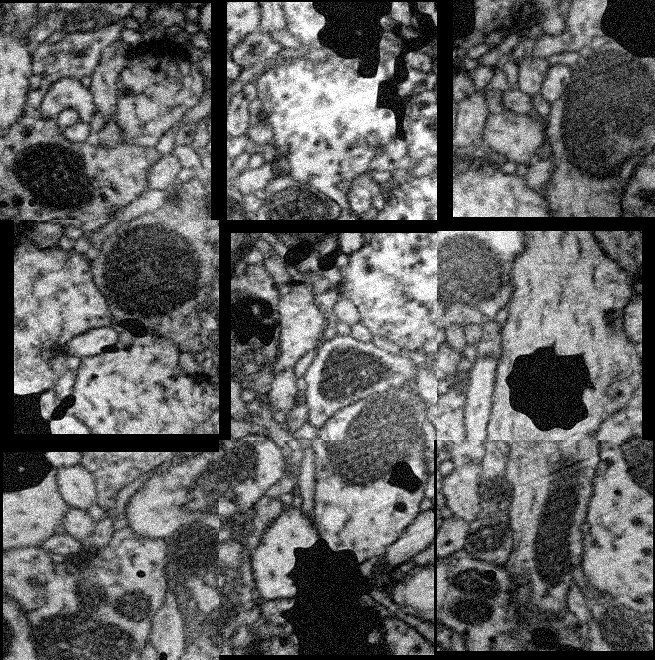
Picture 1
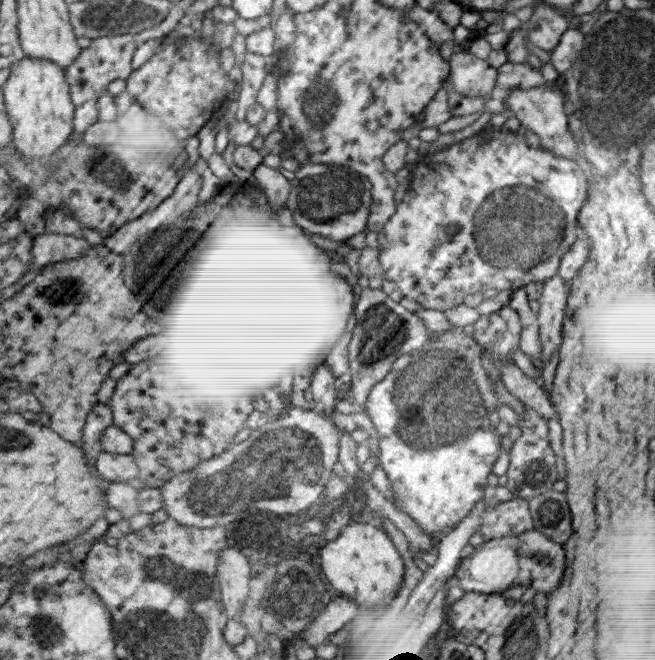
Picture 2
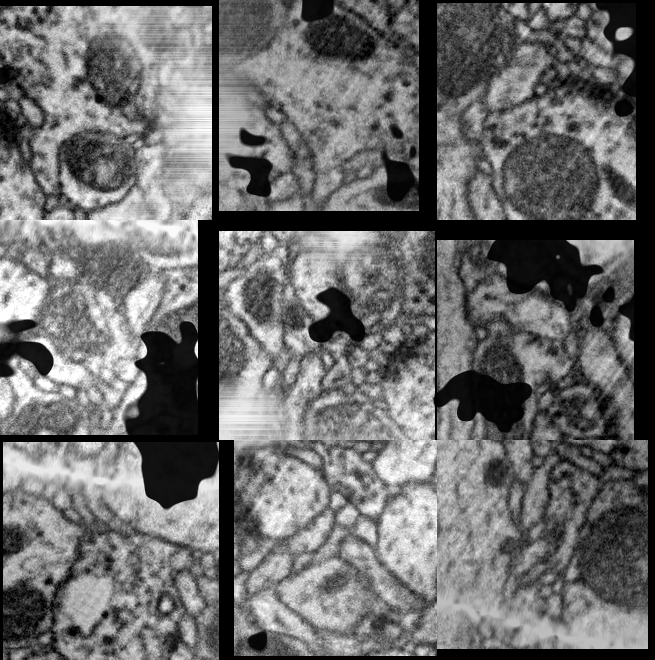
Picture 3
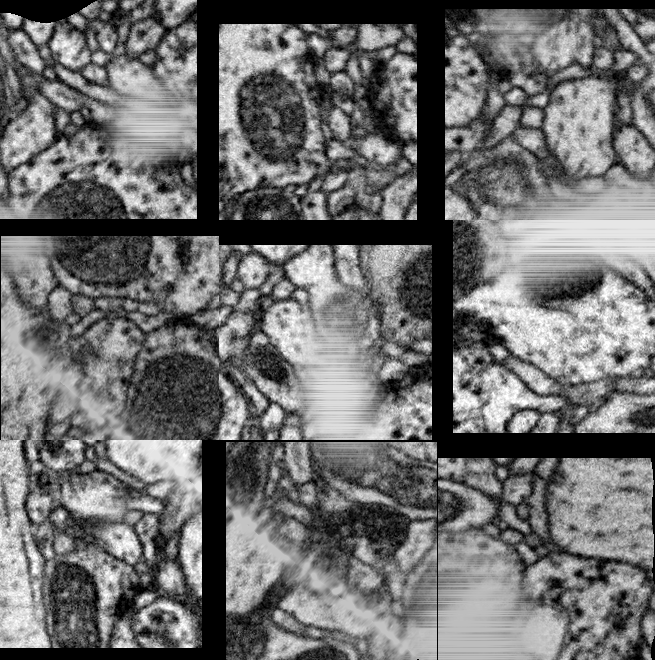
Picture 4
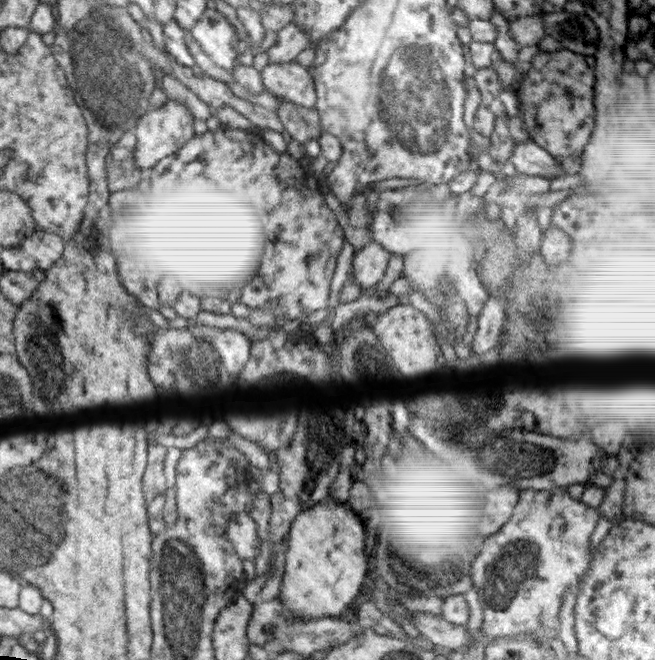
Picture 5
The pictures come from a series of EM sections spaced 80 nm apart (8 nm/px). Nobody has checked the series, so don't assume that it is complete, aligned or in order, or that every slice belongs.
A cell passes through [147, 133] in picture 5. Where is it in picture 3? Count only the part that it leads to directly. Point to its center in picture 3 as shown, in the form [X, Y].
[516, 82]

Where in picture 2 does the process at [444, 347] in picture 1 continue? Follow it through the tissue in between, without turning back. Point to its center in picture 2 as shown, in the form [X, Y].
[501, 333]

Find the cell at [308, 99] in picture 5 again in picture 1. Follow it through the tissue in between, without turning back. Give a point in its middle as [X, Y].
[473, 113]

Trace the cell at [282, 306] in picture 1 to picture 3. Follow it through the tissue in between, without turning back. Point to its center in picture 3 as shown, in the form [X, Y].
[312, 273]

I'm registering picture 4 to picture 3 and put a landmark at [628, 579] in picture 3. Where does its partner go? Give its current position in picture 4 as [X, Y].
[184, 429]

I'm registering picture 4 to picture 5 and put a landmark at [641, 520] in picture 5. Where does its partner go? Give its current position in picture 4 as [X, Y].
[560, 552]

